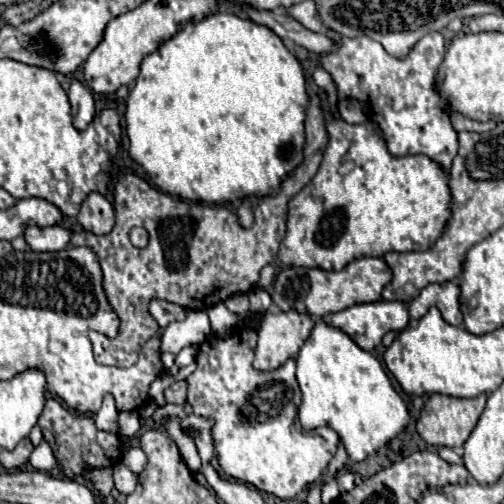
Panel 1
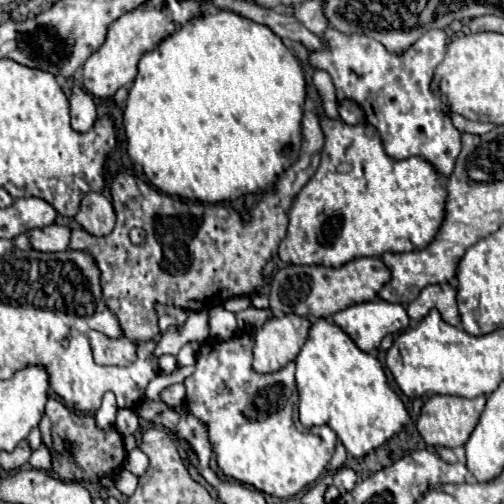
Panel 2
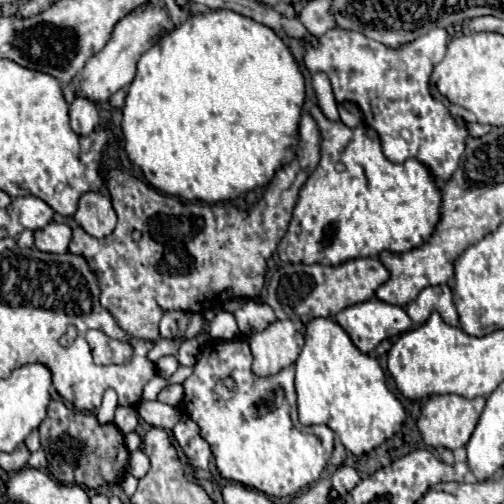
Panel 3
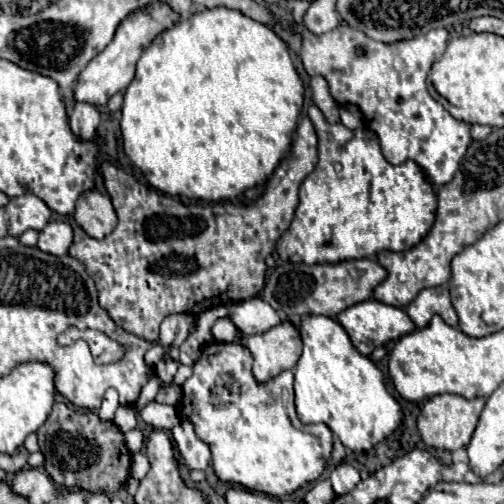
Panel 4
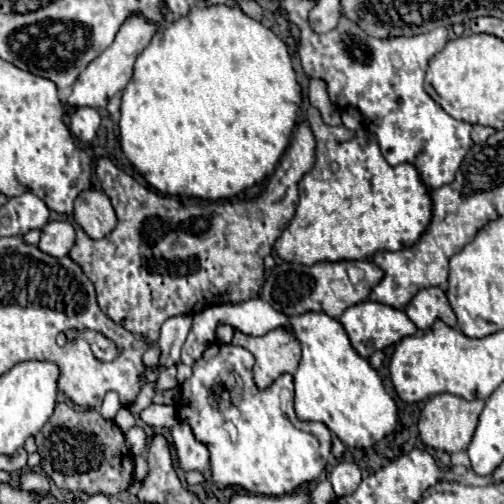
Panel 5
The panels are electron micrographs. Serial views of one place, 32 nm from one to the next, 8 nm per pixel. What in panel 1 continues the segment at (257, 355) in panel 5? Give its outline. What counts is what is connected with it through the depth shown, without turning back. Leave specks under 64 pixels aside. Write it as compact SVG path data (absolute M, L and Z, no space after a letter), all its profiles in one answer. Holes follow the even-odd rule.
M264 312L258 330L258 346L254 366L258 370L274 370L288 358L296 356L314 328L314 320L308 314L288 312Z

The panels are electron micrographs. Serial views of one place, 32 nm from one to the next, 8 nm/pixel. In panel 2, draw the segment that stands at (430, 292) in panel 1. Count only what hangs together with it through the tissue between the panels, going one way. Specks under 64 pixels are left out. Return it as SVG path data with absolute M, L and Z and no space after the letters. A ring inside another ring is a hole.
M430 284L426 286L416 300L408 304L408 316L420 322L432 308L438 308L442 318L452 324L460 326L460 312L456 306L456 288L452 284Z

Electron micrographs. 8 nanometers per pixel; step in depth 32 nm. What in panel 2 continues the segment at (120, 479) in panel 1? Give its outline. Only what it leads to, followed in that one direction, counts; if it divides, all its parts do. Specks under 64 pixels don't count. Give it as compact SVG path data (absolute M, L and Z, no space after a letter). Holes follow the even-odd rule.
M120 468L120 476L116 476L114 486L116 486L122 494L132 496L132 492L136 490L136 484L138 484L138 478L136 478L132 472L128 472L126 468Z

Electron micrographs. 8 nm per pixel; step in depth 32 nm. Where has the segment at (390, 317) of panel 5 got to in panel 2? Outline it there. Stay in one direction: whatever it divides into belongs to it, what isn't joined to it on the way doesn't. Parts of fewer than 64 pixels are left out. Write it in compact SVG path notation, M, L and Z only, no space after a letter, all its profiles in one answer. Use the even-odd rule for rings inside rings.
M382 298L340 310L332 316L332 322L340 326L362 352L376 350L386 334L396 334L410 326L406 306Z

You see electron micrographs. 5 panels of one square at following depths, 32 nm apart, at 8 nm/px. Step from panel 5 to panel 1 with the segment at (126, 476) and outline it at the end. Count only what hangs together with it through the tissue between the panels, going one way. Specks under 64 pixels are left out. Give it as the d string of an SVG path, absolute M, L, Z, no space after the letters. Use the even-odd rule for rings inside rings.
M52 398L44 404L44 410L40 414L38 424L42 428L44 440L54 450L58 466L62 468L62 472L68 478L80 476L86 466L112 466L112 464L116 464L120 460L120 438L118 436L98 430L94 426L92 418L76 416L76 414L68 412L64 406L60 406L60 402L56 402Z

